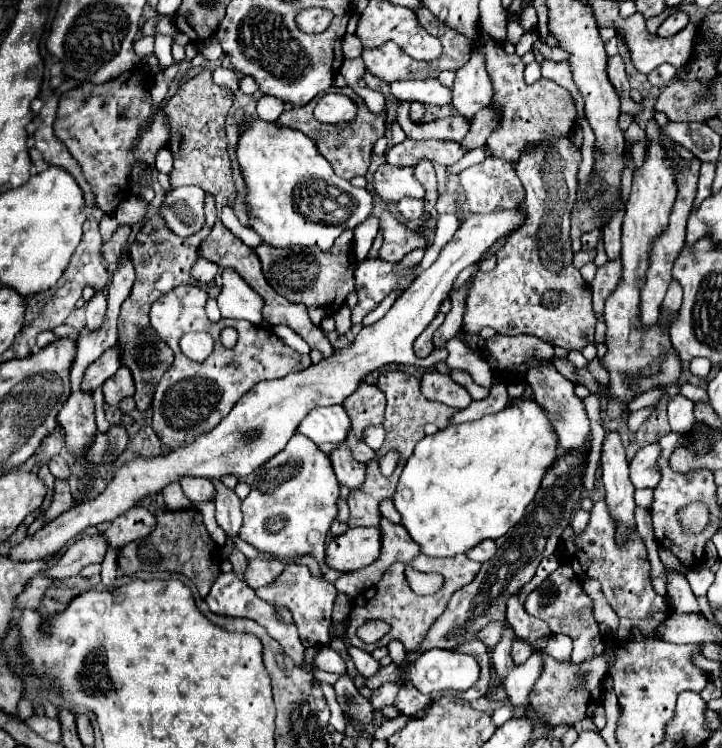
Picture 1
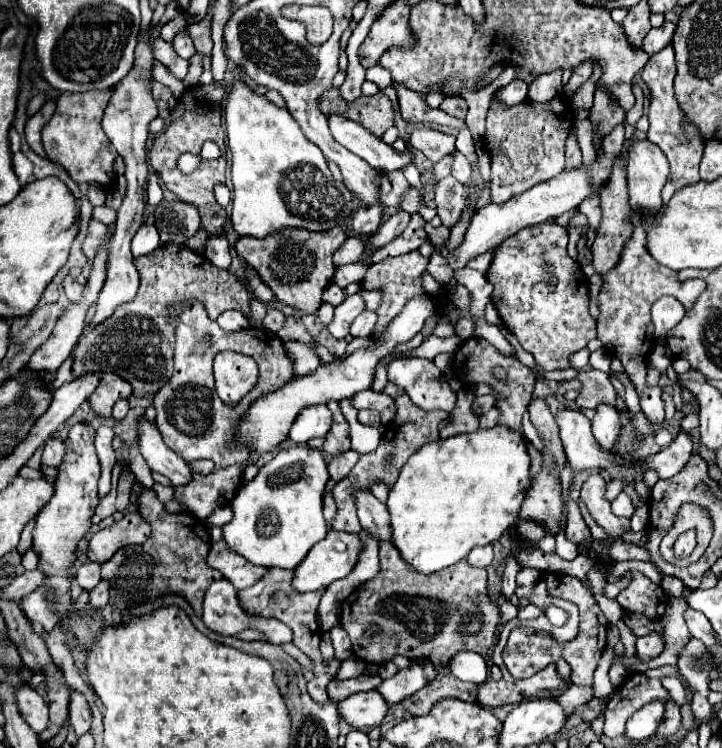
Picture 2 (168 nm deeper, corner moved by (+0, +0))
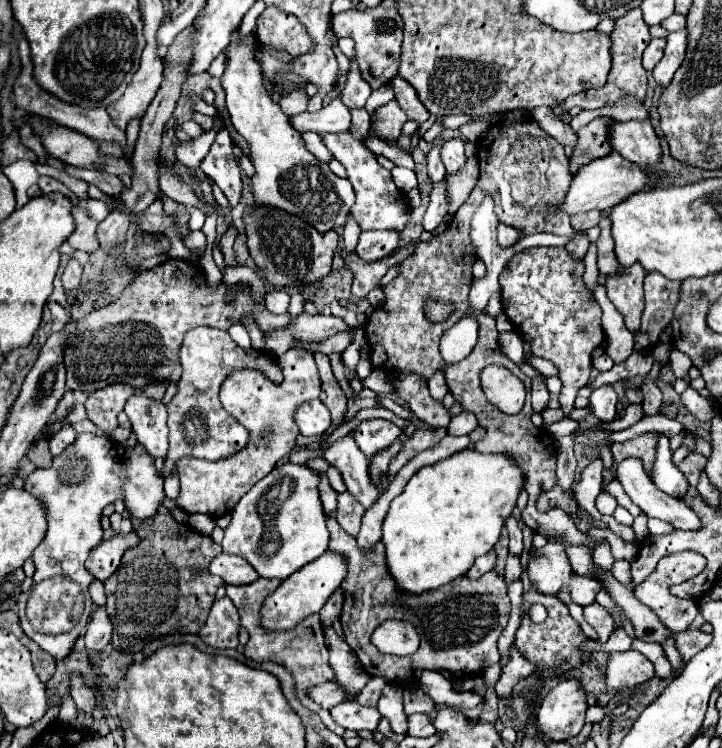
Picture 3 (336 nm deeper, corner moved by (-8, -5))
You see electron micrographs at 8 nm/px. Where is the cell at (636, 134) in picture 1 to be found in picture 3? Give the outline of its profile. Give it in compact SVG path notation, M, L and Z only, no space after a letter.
M639 8L627 12L623 18L615 20L615 30L611 32L611 52L613 52L613 68L609 74L609 80L603 88L599 90L589 90L589 92L579 92L575 96L569 96L561 108L553 108L557 116L563 114L563 110L571 110L573 106L579 106L583 110L597 110L603 108L605 104L615 104L619 102L619 98L623 96L635 96L639 102L645 102L645 94L647 94L647 70L641 64L641 56L643 50L647 48L647 44L651 42L651 34L649 34L649 26L643 22L643 14Z

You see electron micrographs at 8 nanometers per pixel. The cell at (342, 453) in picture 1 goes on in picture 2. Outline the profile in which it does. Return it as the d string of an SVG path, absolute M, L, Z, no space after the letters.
M327 403L327 407L333 413L333 425L331 425L331 431L325 435L323 451L329 457L335 457L335 455L347 453L351 449L351 443L349 443L349 425L347 425L341 409L339 409L339 403Z

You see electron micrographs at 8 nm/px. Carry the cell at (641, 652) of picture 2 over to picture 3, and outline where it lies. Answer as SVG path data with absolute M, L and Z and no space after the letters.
M611 652L607 660L607 684L615 690L645 684L655 676L653 662L641 652Z

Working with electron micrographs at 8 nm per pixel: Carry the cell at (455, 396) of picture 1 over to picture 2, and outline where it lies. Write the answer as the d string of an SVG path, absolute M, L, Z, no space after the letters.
M391 359L387 365L387 379L395 387L403 389L423 411L439 409L451 413L455 409L455 393L449 389L443 373L429 359Z

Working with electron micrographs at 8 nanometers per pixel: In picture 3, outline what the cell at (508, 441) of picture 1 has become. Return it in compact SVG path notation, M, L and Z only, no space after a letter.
M465 448L437 464L423 466L405 486L405 490L391 502L383 522L383 538L389 572L405 592L427 592L439 588L457 576L463 576L477 556L487 554L499 540L507 516L513 514L521 488L525 486L525 472L515 458L507 454L481 454L475 448Z

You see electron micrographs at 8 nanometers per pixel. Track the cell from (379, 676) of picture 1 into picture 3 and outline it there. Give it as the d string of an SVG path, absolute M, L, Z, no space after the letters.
M327 682L327 684L321 684L321 686L315 686L311 688L309 696L323 708L331 710L333 706L341 704L341 702L347 702L349 700L349 694L343 686L339 686L337 682Z

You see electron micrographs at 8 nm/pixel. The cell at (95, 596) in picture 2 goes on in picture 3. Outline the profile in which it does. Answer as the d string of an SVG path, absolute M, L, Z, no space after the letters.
M105 606L95 608L95 612L91 614L91 620L87 622L87 632L85 632L87 650L97 650L97 652L103 650L111 640L111 632L113 632L113 622L107 616Z

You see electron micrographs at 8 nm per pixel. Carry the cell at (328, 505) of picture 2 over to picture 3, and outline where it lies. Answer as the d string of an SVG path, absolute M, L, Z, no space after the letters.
M321 472L321 482L319 482L319 494L321 494L321 502L323 502L325 512L329 516L333 516L337 510L337 492L329 486L329 480L323 472Z

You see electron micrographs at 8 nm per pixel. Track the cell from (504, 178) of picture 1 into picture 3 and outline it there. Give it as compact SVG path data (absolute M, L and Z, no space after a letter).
M453 138L453 140L445 142L443 150L441 150L441 158L443 158L443 164L445 164L447 172L449 174L457 174L467 164L463 140L461 138Z

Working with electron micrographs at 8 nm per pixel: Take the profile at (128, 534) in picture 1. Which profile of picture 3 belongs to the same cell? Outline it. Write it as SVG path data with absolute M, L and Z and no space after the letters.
M131 530L129 534L115 534L113 538L103 540L99 546L95 546L91 550L85 566L97 580L103 582L117 570L125 550L135 548L139 542L141 542L141 538L135 530Z

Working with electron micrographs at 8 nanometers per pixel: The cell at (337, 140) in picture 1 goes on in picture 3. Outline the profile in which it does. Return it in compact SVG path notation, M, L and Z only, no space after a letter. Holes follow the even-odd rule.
M391 100L389 104L379 106L371 114L371 130L369 132L381 140L395 142L401 136L401 126L405 122L407 122L407 114L401 110L397 100ZM379 130L387 130L387 132L379 132Z

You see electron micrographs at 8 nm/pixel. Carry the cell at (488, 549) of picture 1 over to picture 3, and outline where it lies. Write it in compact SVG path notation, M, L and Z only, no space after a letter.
M491 550L491 552L487 552L487 554L479 556L479 558L475 560L475 564L471 566L471 570L467 572L467 576L469 576L469 578L481 578L485 572L493 570L493 566L495 566L495 560L497 560L497 556L495 556L495 550Z

